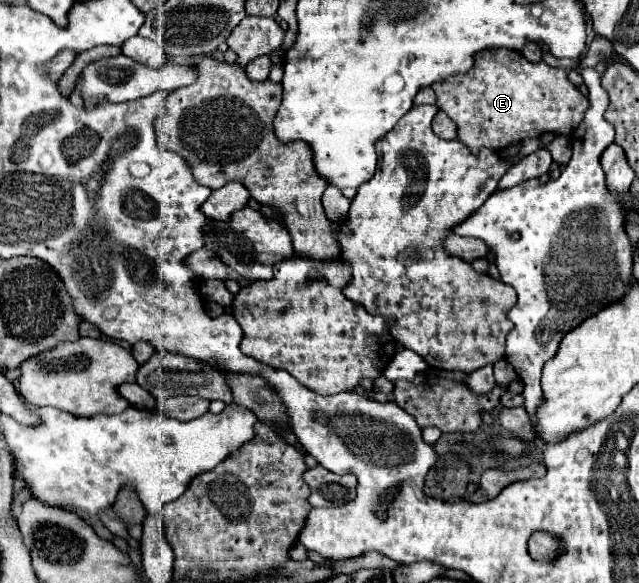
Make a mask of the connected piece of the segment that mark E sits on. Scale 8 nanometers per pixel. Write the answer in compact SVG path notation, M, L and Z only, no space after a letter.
M484 49L482 53L478 53L478 57L474 57L474 65L470 67L470 73L464 73L464 75L458 75L458 77L446 77L446 81L434 83L432 89L436 91L438 107L456 123L456 127L458 127L458 139L460 139L470 151L474 151L474 149L478 151L480 147L488 147L488 149L492 149L492 151L502 151L502 149L506 149L508 145L518 145L518 143L522 143L522 141L526 141L526 139L540 137L540 135L544 135L546 131L548 131L548 133L558 133L558 135L570 135L570 133L578 127L578 123L582 121L586 109L590 107L588 99L568 81L568 73L566 73L562 67L550 67L550 65L546 65L544 61L530 63L522 53L512 51L512 49Z

